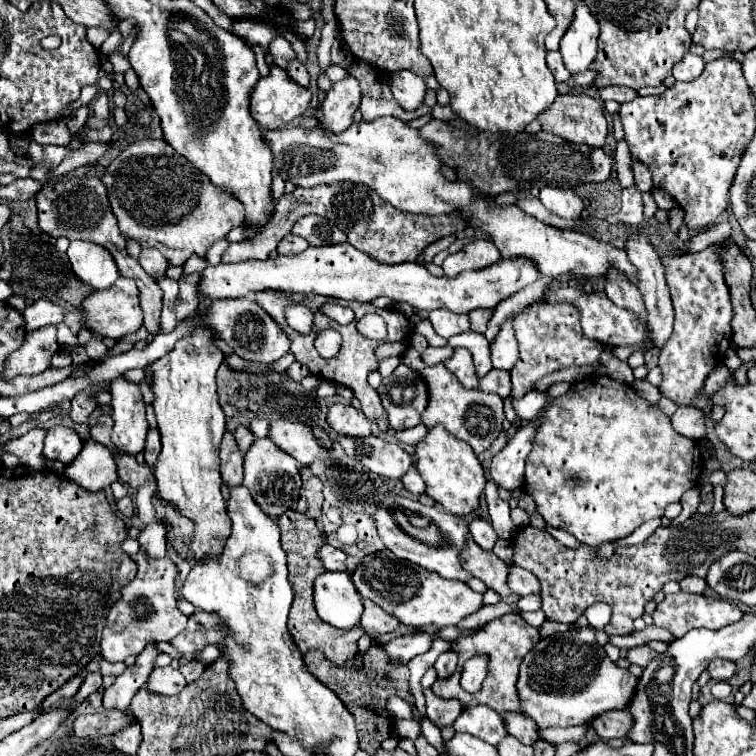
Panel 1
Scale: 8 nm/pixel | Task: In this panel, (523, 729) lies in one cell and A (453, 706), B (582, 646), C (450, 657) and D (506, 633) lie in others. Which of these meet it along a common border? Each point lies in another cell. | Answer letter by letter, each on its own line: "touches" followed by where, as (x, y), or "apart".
A: apart
B: touches (530, 718)
C: apart
D: touches (510, 710)

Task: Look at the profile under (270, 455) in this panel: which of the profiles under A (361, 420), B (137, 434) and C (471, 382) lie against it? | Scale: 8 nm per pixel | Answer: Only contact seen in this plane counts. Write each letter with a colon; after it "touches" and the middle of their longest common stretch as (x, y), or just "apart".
A: apart
B: apart
C: apart

